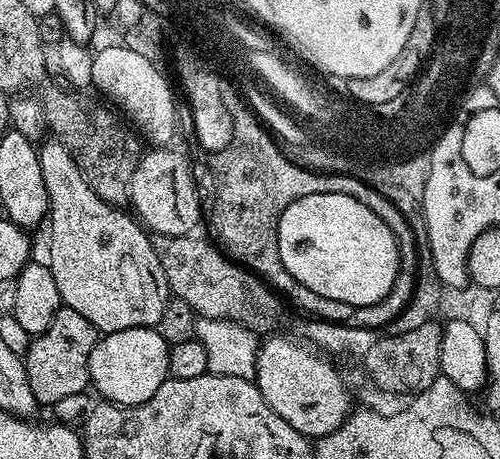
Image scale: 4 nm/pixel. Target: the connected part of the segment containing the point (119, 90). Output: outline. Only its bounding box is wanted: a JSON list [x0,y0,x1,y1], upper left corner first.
[92,46,176,145]

